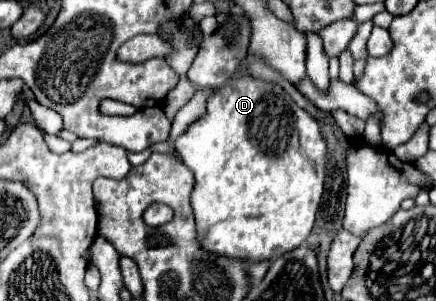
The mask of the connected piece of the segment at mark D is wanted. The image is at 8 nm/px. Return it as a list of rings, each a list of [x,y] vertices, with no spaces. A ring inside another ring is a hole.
[[[236,75],[232,77],[224,87],[220,87],[206,105],[206,113],[196,119],[174,143],[174,149],[180,157],[180,161],[194,173],[194,191],[190,195],[190,203],[194,209],[194,217],[196,217],[196,233],[198,233],[198,241],[202,245],[204,251],[214,253],[214,255],[224,255],[232,261],[248,261],[248,263],[260,263],[260,261],[272,261],[296,247],[302,245],[302,241],[310,235],[312,227],[314,227],[314,217],[316,217],[316,209],[320,205],[322,193],[324,193],[324,177],[326,177],[326,141],[320,133],[318,123],[302,109],[298,107],[292,97],[278,85],[278,83],[270,83],[270,81],[262,81],[262,79],[254,79],[250,75]]]

